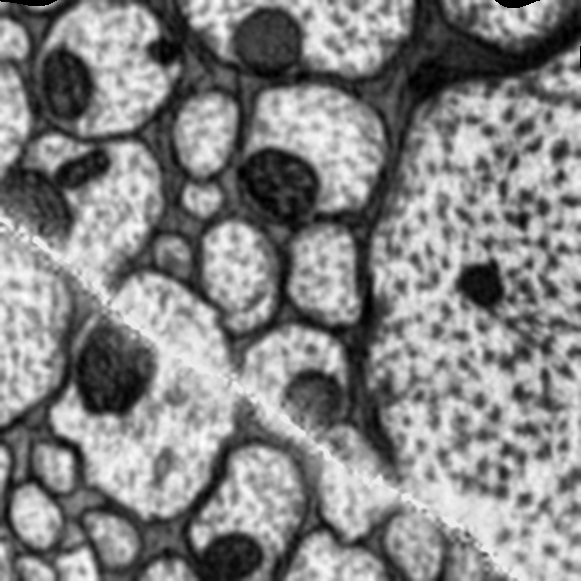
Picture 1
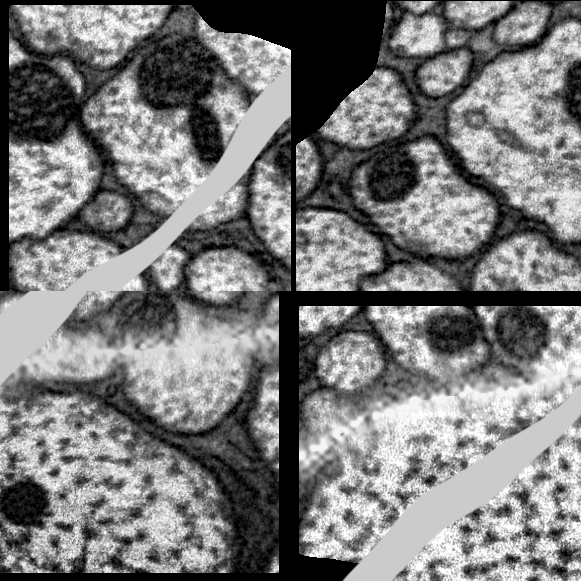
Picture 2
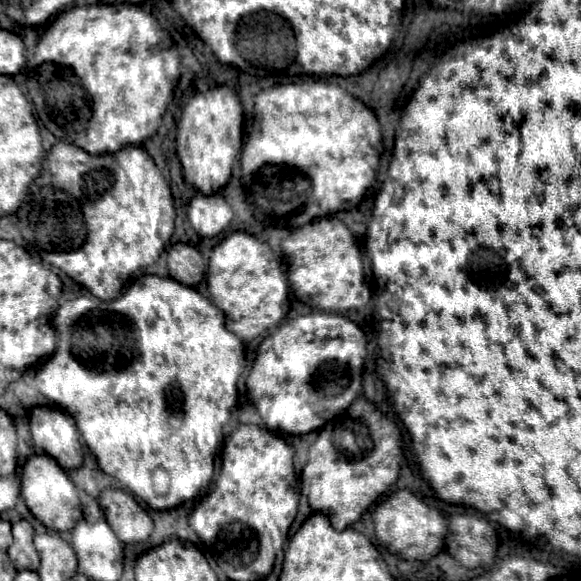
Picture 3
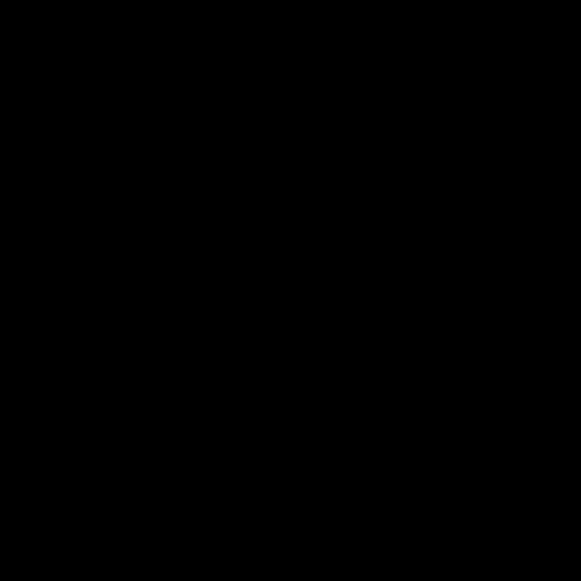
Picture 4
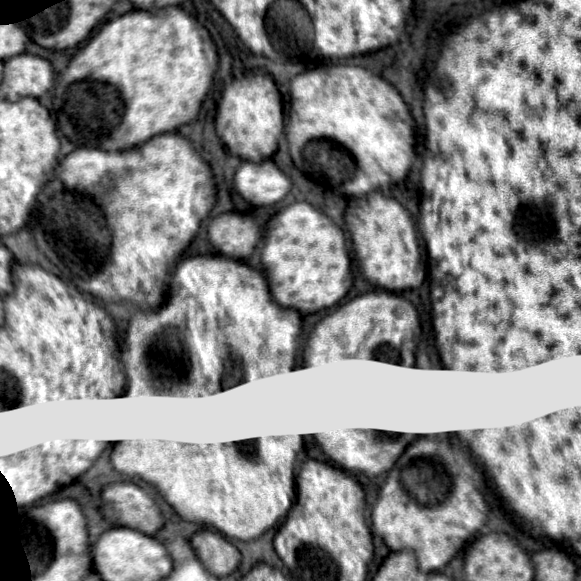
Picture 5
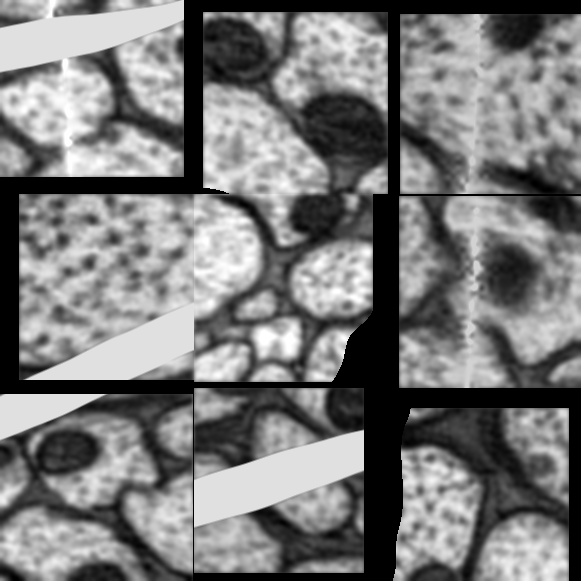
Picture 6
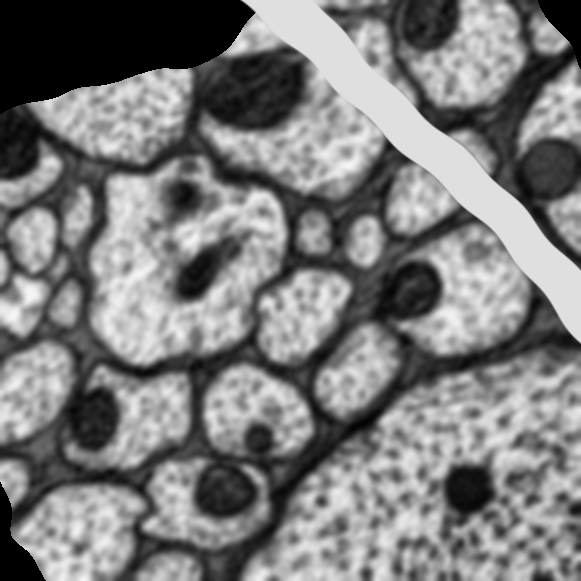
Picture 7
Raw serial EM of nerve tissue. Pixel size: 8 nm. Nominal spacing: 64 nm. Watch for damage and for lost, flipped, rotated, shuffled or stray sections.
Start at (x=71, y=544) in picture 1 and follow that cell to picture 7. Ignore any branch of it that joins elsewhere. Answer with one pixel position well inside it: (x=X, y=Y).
(x=63, y=266)

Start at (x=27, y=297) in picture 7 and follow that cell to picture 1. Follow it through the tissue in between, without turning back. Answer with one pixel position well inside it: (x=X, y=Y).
(x=80, y=573)

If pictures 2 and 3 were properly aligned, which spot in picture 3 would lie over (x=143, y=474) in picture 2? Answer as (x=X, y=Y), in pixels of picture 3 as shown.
(x=429, y=163)

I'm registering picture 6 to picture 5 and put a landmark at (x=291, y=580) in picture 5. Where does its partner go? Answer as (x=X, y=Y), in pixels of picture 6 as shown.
(x=319, y=243)

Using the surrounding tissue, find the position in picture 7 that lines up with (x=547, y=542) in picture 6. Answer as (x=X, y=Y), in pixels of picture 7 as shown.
(x=478, y=329)

